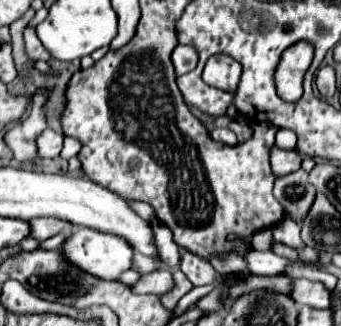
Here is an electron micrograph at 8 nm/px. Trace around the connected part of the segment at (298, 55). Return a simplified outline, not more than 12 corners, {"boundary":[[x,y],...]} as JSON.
{"boundary":[[296,42],[274,74],[284,102],[302,98],[302,78],[310,68],[314,48]]}

